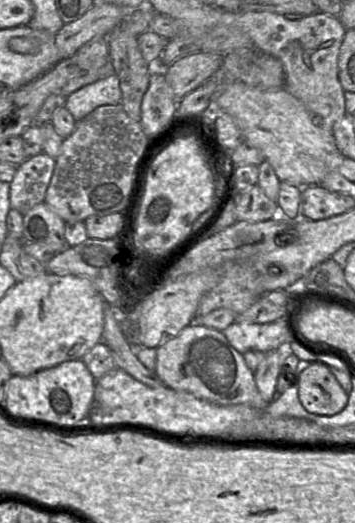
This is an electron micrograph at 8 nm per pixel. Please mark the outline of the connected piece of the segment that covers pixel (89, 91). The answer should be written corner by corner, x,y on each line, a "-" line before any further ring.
114,73
71,93
66,99
65,108
71,112
77,122
97,107
116,105
121,103
121,100
119,78

